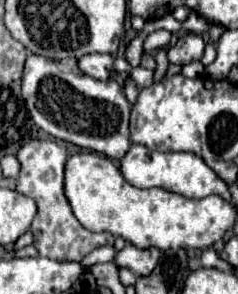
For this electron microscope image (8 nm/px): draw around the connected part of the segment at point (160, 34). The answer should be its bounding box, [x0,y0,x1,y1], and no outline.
[143,29,172,54]

